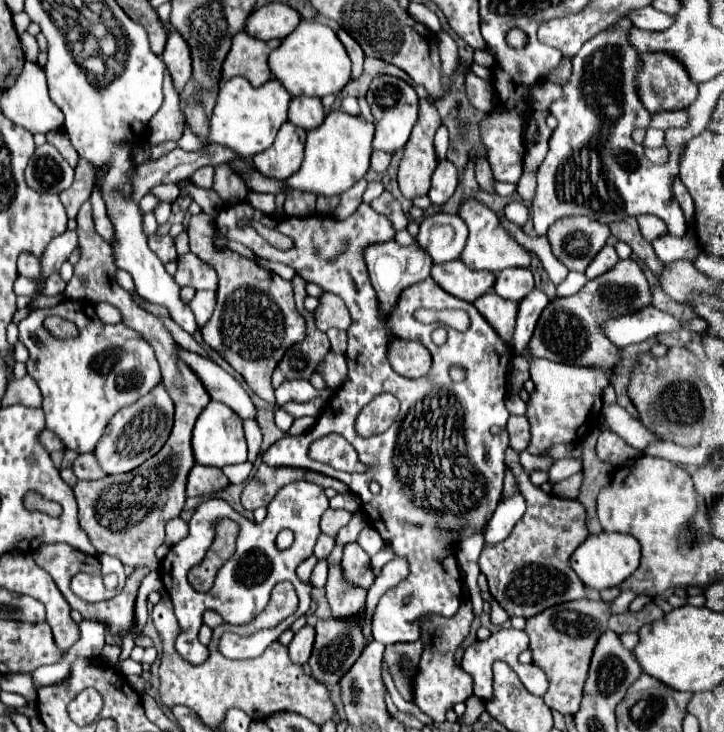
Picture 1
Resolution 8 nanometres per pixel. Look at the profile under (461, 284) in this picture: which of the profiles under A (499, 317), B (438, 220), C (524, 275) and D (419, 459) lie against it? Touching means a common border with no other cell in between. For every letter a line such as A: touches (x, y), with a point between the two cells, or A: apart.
A: touches (483, 295)
B: touches (447, 261)
C: touches (494, 283)
D: touches (449, 292)

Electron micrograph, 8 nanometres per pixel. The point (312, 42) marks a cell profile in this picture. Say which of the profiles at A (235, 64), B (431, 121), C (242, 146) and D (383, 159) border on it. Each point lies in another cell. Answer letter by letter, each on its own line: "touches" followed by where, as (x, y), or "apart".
A: touches (268, 59)
B: apart
C: touches (283, 85)
D: apart

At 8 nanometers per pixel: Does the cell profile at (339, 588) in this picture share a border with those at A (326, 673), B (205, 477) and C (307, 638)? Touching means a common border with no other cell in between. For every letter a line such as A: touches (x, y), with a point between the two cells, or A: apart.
A: touches (349, 616)
B: apart
C: apart

